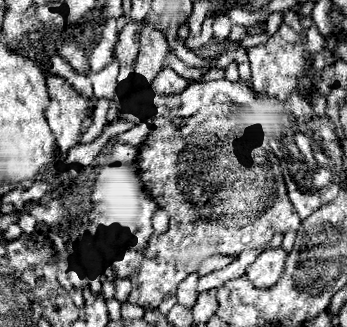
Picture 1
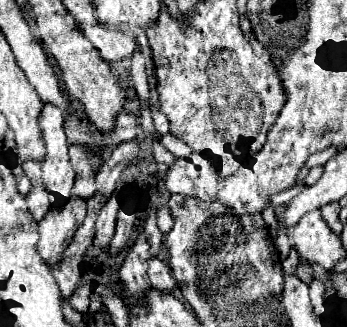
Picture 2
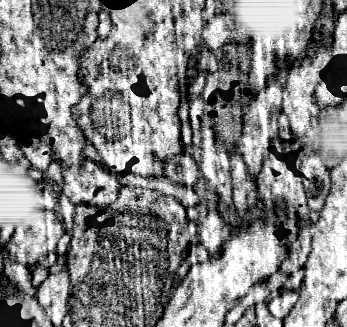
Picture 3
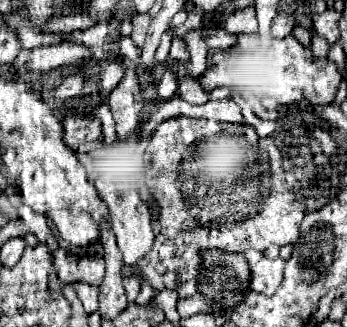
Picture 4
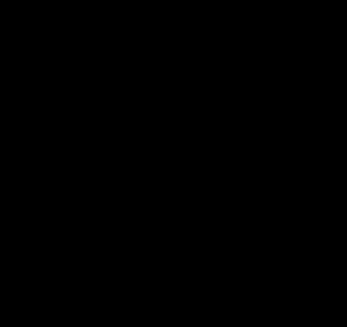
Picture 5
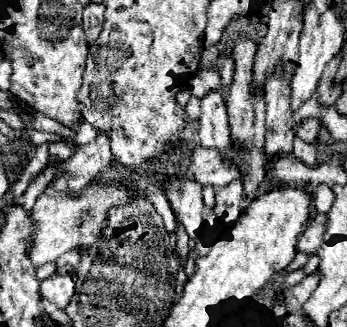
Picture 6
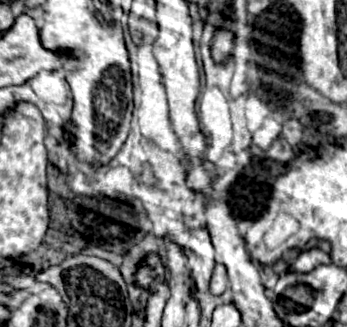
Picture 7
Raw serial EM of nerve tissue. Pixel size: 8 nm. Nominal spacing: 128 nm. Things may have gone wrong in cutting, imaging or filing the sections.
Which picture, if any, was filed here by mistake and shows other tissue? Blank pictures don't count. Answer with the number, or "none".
7

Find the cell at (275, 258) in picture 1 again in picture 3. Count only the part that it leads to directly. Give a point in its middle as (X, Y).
(52, 296)

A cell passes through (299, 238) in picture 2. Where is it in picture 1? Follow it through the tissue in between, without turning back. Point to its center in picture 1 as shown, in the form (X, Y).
(211, 218)

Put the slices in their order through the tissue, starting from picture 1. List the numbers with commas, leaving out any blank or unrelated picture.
1, 4, 6, 3, 2

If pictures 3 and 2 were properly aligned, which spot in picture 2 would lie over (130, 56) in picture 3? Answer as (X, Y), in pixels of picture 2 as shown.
(216, 56)

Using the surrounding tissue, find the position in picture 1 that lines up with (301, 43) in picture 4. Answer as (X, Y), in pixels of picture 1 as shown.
(297, 40)

